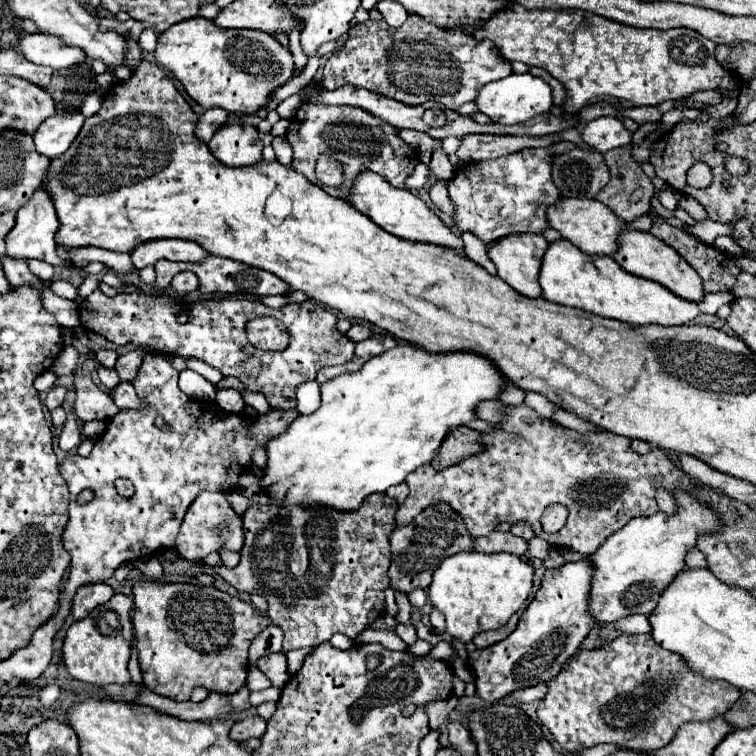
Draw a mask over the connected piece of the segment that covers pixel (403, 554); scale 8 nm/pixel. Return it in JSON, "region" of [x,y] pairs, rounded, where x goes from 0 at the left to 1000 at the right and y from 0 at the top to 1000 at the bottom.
{"region":[[[573,667],[562,672],[541,696],[522,698],[517,704],[517,749],[515,765],[517,778],[541,786],[549,778],[567,778],[575,751],[591,738],[610,728],[620,728],[626,712],[618,706],[612,688],[594,667]]]}

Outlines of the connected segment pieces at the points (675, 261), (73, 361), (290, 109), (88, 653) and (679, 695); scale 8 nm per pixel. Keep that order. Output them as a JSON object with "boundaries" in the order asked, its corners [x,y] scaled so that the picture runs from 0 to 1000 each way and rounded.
{"boundaries":[[[[829,302],[824,312],[819,312],[819,331],[813,336],[813,347],[832,362],[840,362],[853,370],[864,370],[880,381],[885,381],[893,392],[901,392],[903,397],[925,399],[930,397],[930,373],[925,370],[925,362],[903,344],[898,336],[893,336],[890,328],[877,323],[872,315],[861,312],[858,307],[845,307],[837,302]]],[[[86,458],[83,466],[78,468],[78,474],[73,476],[73,481],[67,484],[67,489],[75,495],[75,497],[83,497],[83,495],[97,495],[97,489],[103,485],[104,468],[97,458]]],[[[382,127],[380,132],[374,132],[374,135],[366,140],[366,151],[369,151],[372,156],[385,159],[385,156],[390,153],[390,148],[393,148],[396,140],[398,140],[398,130],[396,130],[396,127]]],[[[152,786],[142,799],[126,804],[115,817],[91,828],[83,847],[83,878],[89,889],[107,902],[118,905],[171,905],[173,894],[168,886],[171,852],[173,852],[173,823],[171,807],[176,794],[165,786]]],[[[821,839],[792,857],[761,865],[750,876],[750,881],[726,902],[726,915],[713,929],[710,947],[718,960],[724,960],[726,968],[734,974],[734,979],[758,997],[800,981],[837,992],[869,992],[890,979],[896,963],[903,955],[930,955],[954,947],[978,926],[978,921],[980,915],[956,899],[933,899],[917,892],[896,865],[877,860],[872,852],[866,852],[861,839]]]]}

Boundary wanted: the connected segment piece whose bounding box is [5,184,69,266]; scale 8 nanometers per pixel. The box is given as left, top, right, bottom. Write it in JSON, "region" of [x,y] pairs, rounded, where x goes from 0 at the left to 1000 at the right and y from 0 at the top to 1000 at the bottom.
{"region":[[[54,243],[41,265],[36,270],[30,270],[22,280],[22,296],[20,302],[12,307],[9,312],[9,336],[15,341],[49,341],[49,344],[60,344],[70,352],[91,352],[89,344],[78,341],[75,339],[75,323],[73,323],[73,310],[78,304],[78,291],[75,291],[75,280],[73,280],[73,272],[70,272],[70,265],[67,265],[67,257],[62,254],[60,243]]]}

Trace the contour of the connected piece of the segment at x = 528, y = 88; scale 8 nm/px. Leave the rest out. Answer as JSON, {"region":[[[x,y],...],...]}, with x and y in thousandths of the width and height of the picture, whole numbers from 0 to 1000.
{"region":[[[676,98],[671,103],[663,103],[660,108],[642,111],[642,116],[628,130],[628,138],[631,146],[644,151],[655,164],[689,164],[708,153],[724,151],[731,140],[731,130],[726,111],[718,108],[716,103],[705,98]]]}

